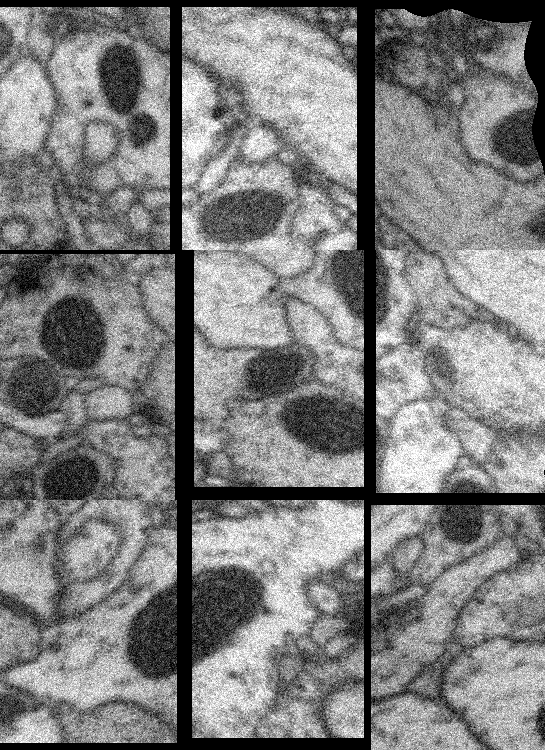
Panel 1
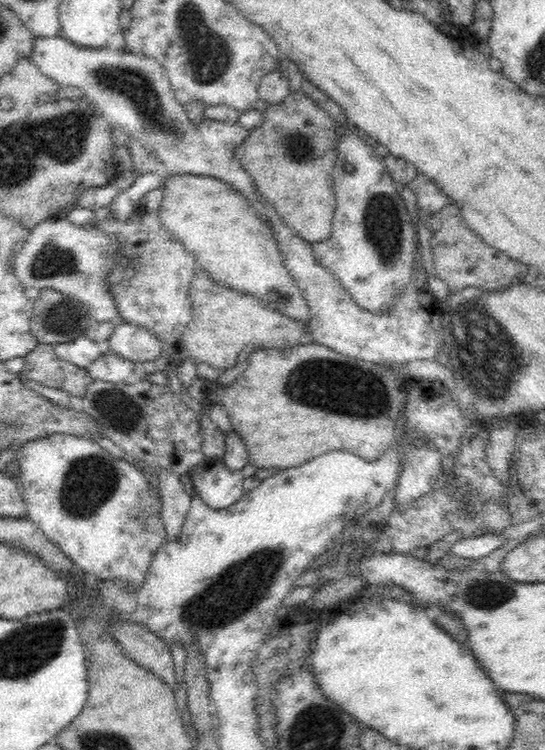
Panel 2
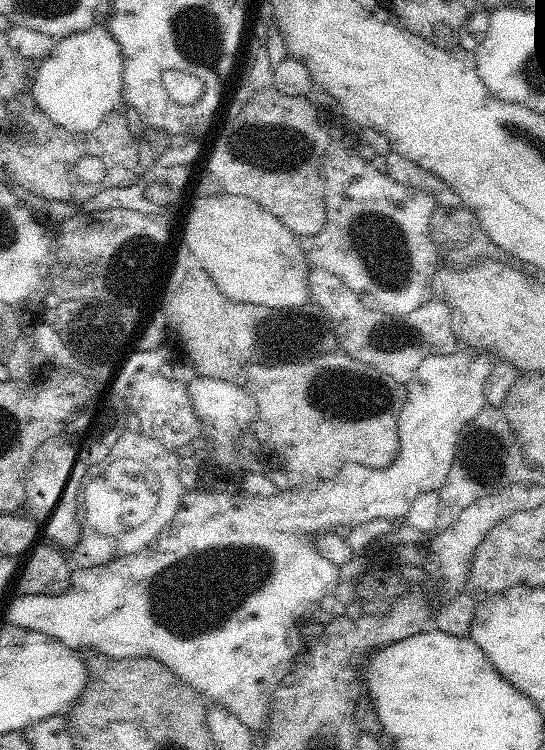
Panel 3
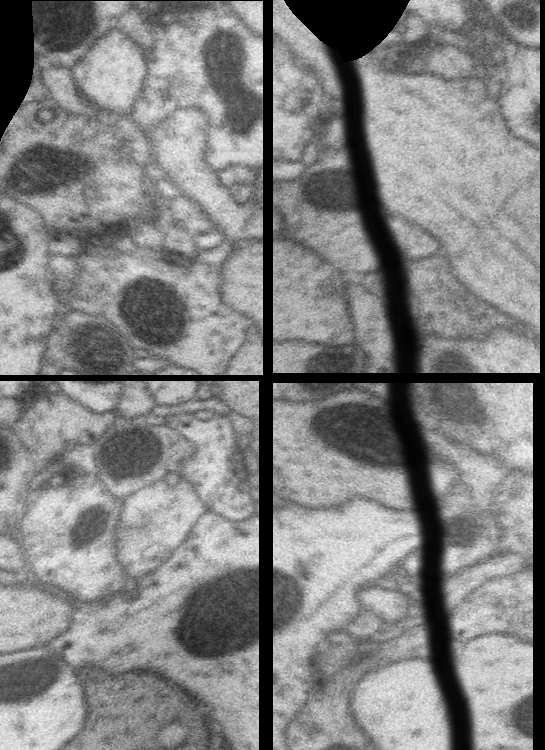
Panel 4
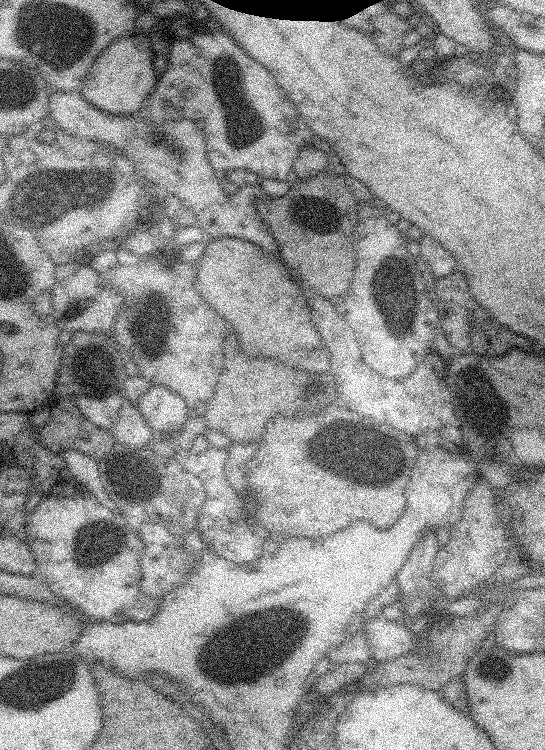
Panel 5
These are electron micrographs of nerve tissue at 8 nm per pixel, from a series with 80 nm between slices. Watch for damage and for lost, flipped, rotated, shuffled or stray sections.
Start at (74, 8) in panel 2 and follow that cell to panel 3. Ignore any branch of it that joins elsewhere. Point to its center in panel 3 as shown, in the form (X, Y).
(80, 81)

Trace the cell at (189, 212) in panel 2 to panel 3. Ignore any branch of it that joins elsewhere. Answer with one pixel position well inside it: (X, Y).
(254, 259)

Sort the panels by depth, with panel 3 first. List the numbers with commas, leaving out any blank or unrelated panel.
3, 1, 4, 5, 2

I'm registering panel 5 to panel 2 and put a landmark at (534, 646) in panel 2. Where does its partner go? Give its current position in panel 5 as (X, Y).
(534, 723)

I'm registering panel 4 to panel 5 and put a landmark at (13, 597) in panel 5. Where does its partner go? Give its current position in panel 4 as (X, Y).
(0, 590)

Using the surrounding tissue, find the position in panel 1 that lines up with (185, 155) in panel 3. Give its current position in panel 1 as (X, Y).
(106, 213)

